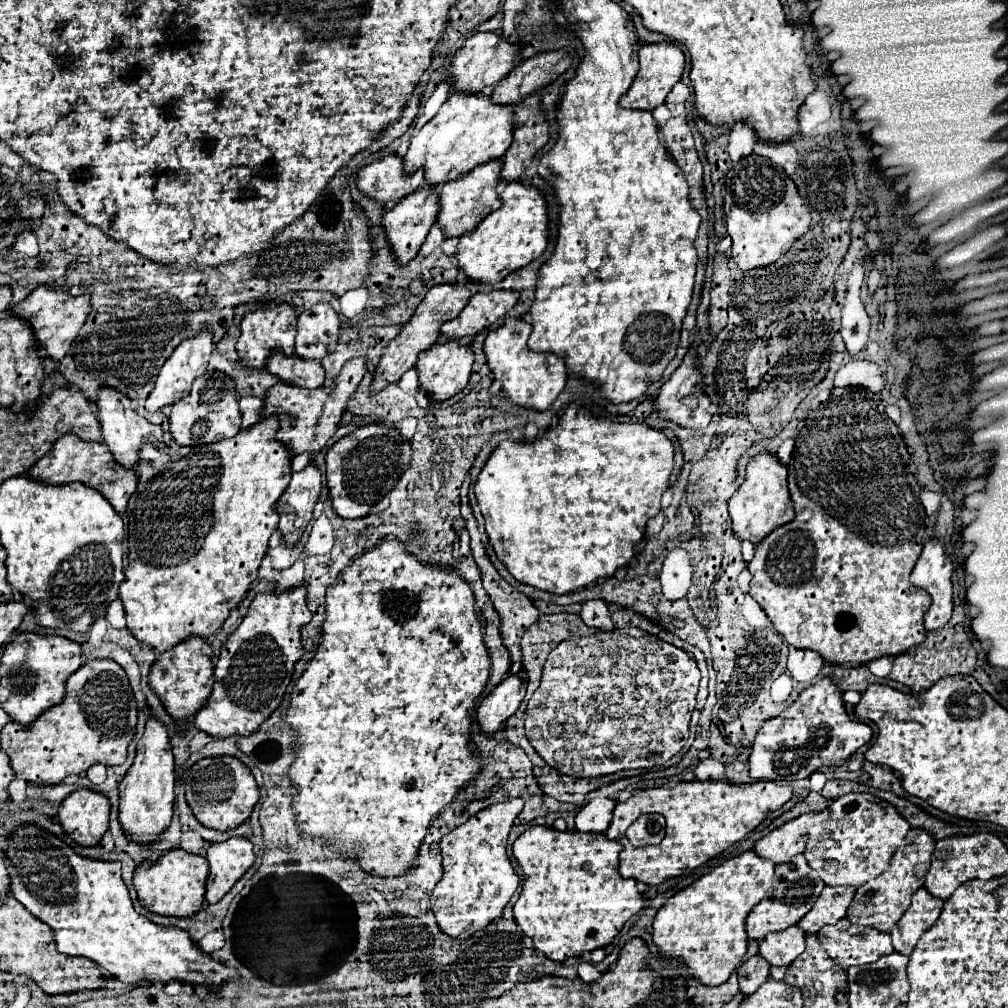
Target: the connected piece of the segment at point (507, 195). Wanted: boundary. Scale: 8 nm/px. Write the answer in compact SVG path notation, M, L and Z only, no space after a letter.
M520 181L508 183L502 193L502 207L492 211L480 227L476 227L470 235L460 237L456 259L458 267L466 273L474 283L498 283L512 271L526 267L530 261L538 259L548 245L548 217L546 203L538 189L526 187Z

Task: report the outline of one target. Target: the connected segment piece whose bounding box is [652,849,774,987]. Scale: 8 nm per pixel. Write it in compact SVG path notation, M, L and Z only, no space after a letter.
M754 851L726 859L720 867L694 881L666 901L654 917L654 945L662 959L678 959L702 985L722 985L746 953L746 917L770 887L774 865L758 859Z

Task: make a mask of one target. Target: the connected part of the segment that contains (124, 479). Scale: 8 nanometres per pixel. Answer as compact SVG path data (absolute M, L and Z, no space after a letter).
M64 435L54 443L52 451L42 457L32 469L30 479L48 483L48 485L66 485L66 483L82 483L88 485L104 495L104 499L114 507L114 511L122 513L128 505L128 499L136 491L138 477L134 471L126 471L124 467L118 467L114 463L108 447L104 443L80 443L80 439L74 439L72 435Z

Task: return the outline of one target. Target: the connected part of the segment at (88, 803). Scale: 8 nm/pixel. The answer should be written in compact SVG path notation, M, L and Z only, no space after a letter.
M78 789L62 801L58 821L74 843L94 847L108 829L108 815L110 801L106 797L88 789Z

